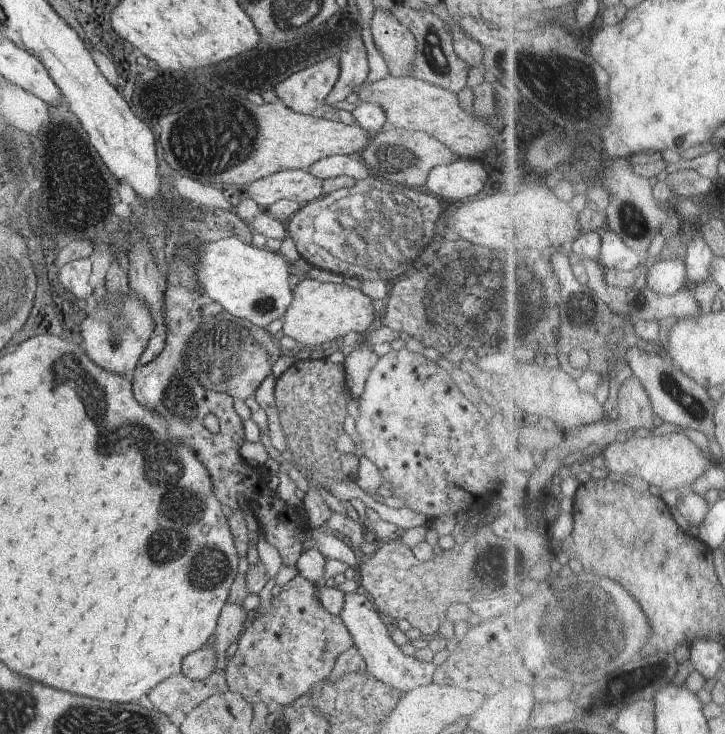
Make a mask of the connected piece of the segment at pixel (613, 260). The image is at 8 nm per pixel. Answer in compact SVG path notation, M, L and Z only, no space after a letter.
M612 228L602 230L604 238L603 252L598 260L607 268L618 268L624 271L635 270L640 264L644 254L631 248L620 234Z

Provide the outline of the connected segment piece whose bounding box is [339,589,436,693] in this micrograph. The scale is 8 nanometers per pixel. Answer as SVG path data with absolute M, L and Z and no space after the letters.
M361 589L354 593L344 593L344 597L344 607L339 617L353 639L354 647L359 650L362 659L366 662L367 674L371 675L380 683L384 683L388 687L401 691L402 693L414 690L416 687L424 688L430 685L434 677L434 672L436 671L435 665L432 662L419 662L414 656L405 656L400 652L398 646L389 637L388 631L390 628L387 625L387 621L383 620L380 614L376 612L370 597Z

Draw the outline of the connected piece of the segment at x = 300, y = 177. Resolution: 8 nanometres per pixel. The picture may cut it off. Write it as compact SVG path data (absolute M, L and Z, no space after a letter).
M281 169L256 180L244 191L244 196L252 198L263 210L282 199L303 206L324 196L322 178L302 169Z

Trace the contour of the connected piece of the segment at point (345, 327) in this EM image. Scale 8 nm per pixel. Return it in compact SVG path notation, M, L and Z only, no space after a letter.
M307 278L294 287L292 296L294 300L282 316L281 335L294 338L300 347L306 349L321 346L351 332L363 334L364 337L379 316L372 305L372 299L360 289L351 288L344 283L322 283Z

